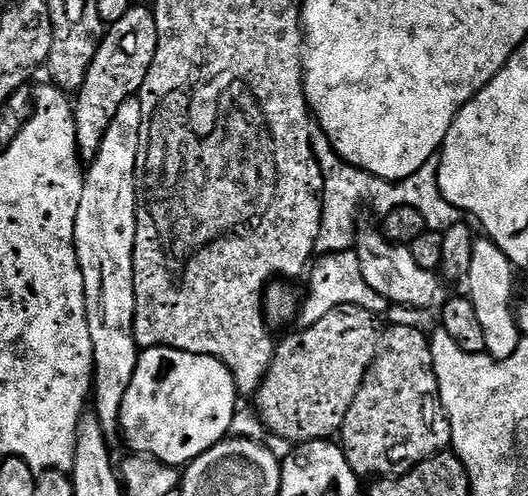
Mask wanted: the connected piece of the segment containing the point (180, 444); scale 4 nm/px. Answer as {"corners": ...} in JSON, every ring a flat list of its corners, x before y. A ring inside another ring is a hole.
{"corners":[[167,346,142,350,132,384,128,384,128,392,124,392,124,404,120,404,120,434,123,439,126,437,133,453,146,454,175,468,185,468,230,434,230,425,240,406,238,401,240,395,232,372,220,360]]}

